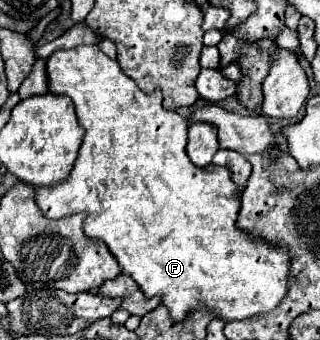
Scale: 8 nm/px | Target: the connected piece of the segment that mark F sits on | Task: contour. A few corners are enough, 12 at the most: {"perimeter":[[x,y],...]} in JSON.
{"perimeter":[[99,45],[47,59],[85,139],[35,187],[87,209],[175,321],[277,307],[289,257],[237,231],[225,167]]}

